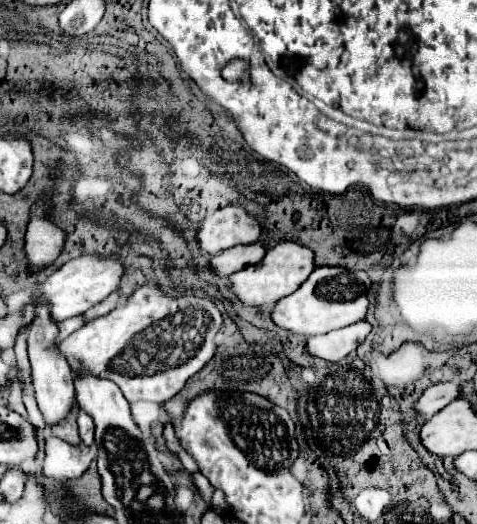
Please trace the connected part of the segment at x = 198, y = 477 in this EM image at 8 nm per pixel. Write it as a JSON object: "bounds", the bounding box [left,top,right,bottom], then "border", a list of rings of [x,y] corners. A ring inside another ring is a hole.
{"bounds":[192,473,214,499],"border":[[[194,473],[192,479],[194,479],[194,485],[198,487],[200,495],[202,495],[204,499],[210,499],[210,495],[212,495],[212,491],[214,491],[214,487],[210,485],[210,481],[208,481],[202,473]]]}

